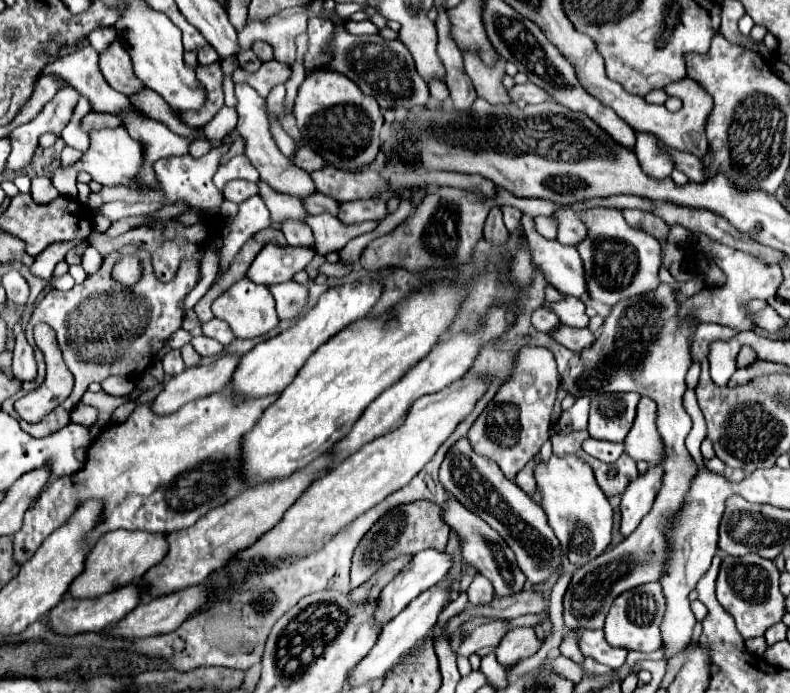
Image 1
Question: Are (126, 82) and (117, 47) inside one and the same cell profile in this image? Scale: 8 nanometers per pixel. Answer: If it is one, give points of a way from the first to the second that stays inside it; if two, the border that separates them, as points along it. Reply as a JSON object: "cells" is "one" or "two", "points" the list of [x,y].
{"cells":"one","points":[[117,65]]}

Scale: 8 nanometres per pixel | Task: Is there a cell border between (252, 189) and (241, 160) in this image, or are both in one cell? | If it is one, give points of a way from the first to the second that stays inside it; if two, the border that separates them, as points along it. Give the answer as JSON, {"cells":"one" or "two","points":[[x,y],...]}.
{"cells":"two","points":[[223,193],[224,185],[228,183],[228,181],[234,179],[245,179],[257,183]]}

